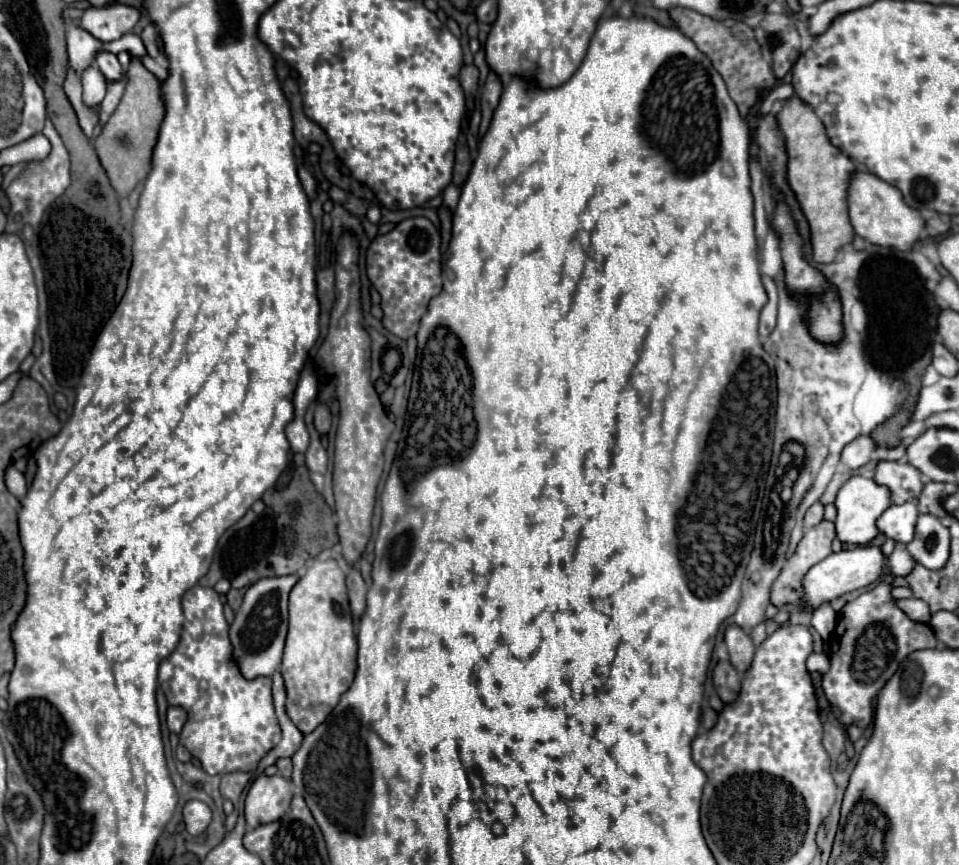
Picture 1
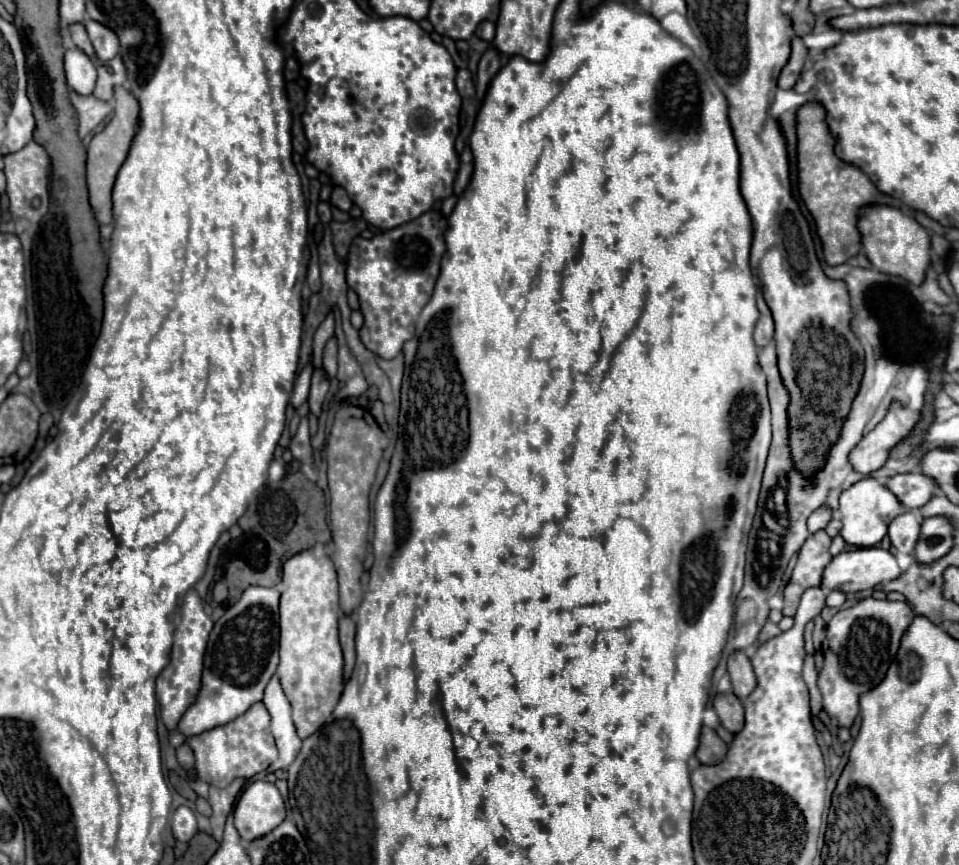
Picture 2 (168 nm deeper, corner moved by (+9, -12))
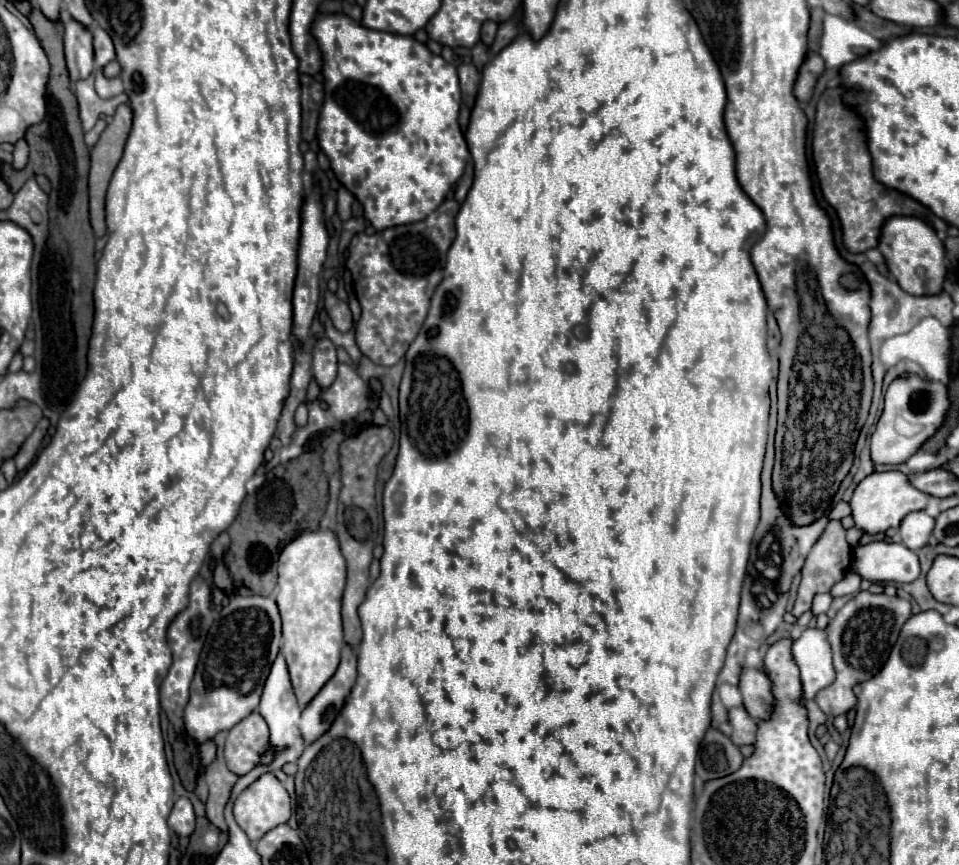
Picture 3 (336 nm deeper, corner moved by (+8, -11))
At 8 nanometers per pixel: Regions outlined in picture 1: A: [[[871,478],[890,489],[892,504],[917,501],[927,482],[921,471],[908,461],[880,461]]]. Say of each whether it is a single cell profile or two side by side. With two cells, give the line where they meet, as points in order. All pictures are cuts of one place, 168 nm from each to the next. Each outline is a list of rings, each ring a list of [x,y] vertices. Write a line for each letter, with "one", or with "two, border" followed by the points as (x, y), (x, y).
A: one

